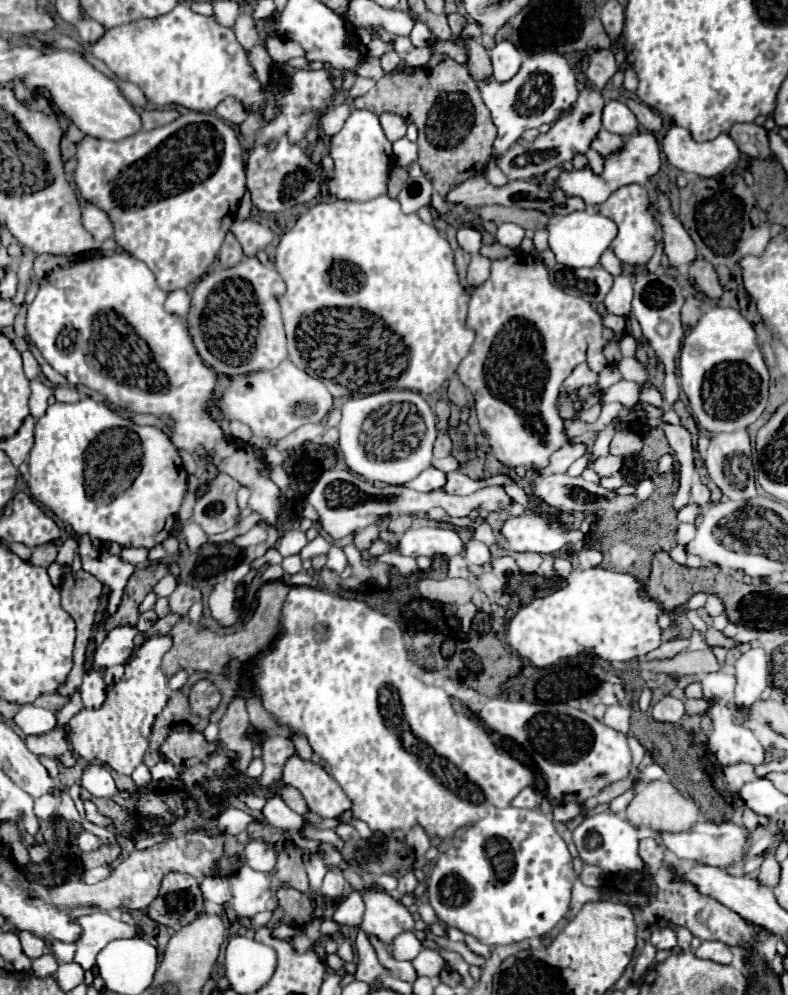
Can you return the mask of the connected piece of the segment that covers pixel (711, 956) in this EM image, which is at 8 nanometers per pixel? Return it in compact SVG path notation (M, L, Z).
M707 940L703 942L697 950L695 950L695 956L697 958L707 958L707 960L713 960L717 964L731 964L733 960L733 952L727 944L723 942L717 942L717 940Z

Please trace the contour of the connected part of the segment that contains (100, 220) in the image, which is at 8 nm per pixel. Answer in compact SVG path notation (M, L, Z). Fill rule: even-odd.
M87 204L87 206L83 208L83 226L85 226L85 230L87 230L97 242L103 242L103 240L111 238L111 234L113 234L109 216L107 216L103 210L99 210L97 206L93 206L93 204Z

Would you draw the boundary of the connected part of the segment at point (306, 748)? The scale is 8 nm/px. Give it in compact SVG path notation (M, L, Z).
M303 734L293 736L293 744L295 744L297 754L299 754L299 756L303 756L305 760L309 760L309 758L313 756L313 750L311 750L311 746L309 746L309 740L307 740Z

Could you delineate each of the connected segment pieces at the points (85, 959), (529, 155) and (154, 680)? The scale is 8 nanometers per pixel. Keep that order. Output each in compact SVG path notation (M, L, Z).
M93 912L89 916L77 918L83 936L75 944L53 942L53 954L61 962L77 962L83 970L91 970L95 966L97 954L117 938L133 938L141 934L141 928L135 922L121 922L117 916L109 912Z
M599 88L581 90L579 100L571 108L571 112L567 112L557 122L553 122L551 130L547 134L539 134L533 142L519 138L503 156L495 158L495 164L509 176L509 180L529 180L529 178L541 176L543 172L547 172L563 162L569 162L575 154L585 154L589 150L591 140L595 138L595 134L601 128L603 104L605 104L605 98Z
M149 640L137 650L135 658L125 664L125 674L119 682L107 686L105 702L97 710L83 708L69 720L67 738L77 756L87 762L105 762L119 774L131 774L141 762L149 744L153 718L165 708L173 690L161 672L161 644L149 646Z

